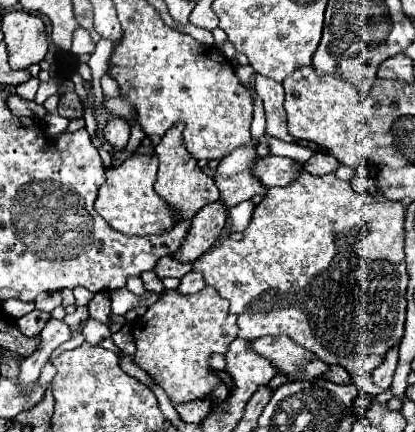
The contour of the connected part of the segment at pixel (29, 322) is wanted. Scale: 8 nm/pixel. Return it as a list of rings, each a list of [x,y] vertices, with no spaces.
[[[35,309],[35,311],[31,311],[31,313],[27,313],[27,315],[17,319],[16,325],[23,335],[35,337],[35,335],[41,333],[41,329],[45,327],[47,321],[49,321],[49,315],[39,311],[39,309]]]

